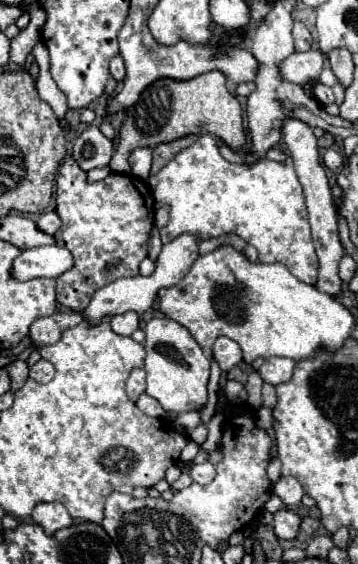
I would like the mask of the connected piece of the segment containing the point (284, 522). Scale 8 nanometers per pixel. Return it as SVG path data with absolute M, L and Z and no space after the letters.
M278 511L274 515L274 535L278 539L294 539L300 529L300 515L296 511Z

